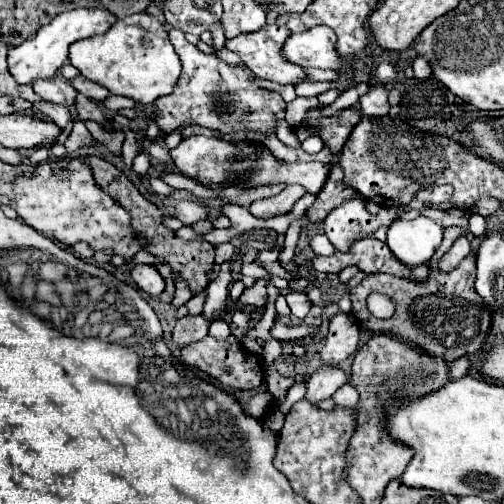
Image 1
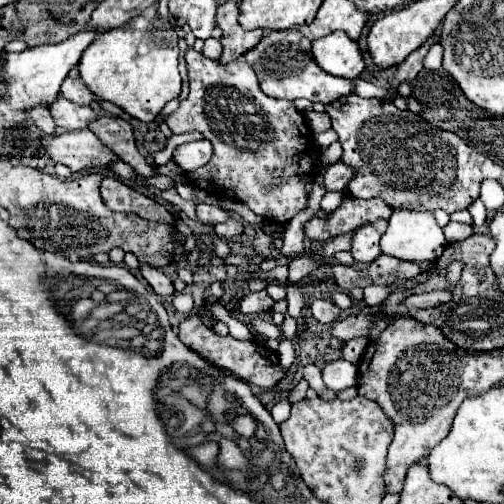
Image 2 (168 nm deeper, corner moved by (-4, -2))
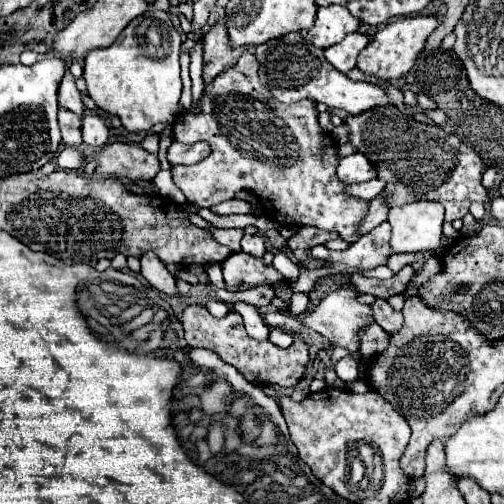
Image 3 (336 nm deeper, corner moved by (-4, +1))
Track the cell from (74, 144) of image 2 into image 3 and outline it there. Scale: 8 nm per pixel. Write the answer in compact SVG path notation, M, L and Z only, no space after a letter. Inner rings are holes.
M112 143L100 149L94 159L98 161L96 177L118 177L128 181L152 181L160 171L158 157L144 151L140 145Z

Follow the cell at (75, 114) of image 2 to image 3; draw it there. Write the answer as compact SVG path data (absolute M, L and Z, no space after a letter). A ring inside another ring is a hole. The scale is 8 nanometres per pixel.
M84 115L82 117L82 135L84 135L84 143L86 145L102 149L108 143L110 129L108 129L108 125L106 125L106 121L102 117Z

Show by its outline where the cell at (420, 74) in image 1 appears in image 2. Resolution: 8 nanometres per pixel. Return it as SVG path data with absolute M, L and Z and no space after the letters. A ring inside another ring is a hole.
M434 44L430 48L430 52L426 54L426 60L424 60L424 68L440 68L442 66L442 46L440 44Z

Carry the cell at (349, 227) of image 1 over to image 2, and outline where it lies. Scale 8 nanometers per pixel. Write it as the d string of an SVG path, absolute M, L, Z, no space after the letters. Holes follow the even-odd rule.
M374 220L364 224L352 232L352 248L350 254L356 262L372 262L380 254L380 236L384 234L388 220Z

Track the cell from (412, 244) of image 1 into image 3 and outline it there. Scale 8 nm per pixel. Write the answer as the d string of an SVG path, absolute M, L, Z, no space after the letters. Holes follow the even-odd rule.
M414 201L402 207L392 207L388 215L392 225L390 247L394 253L412 253L438 249L442 237L444 209L440 203Z

